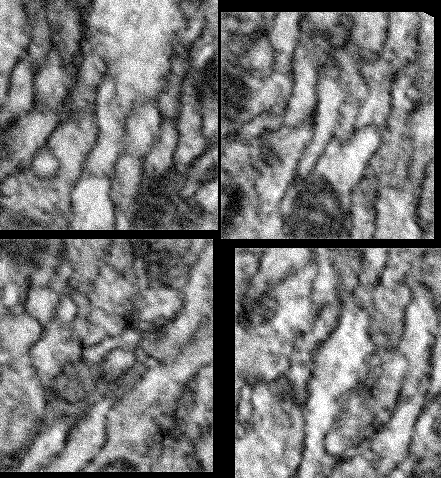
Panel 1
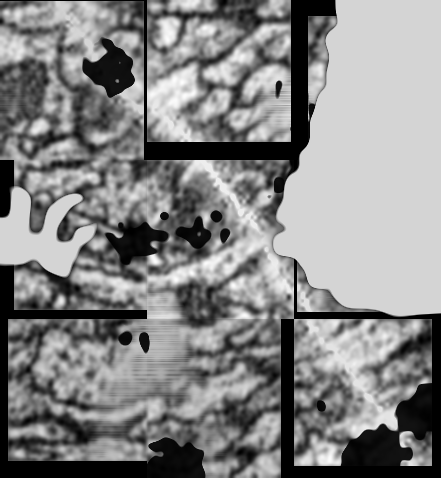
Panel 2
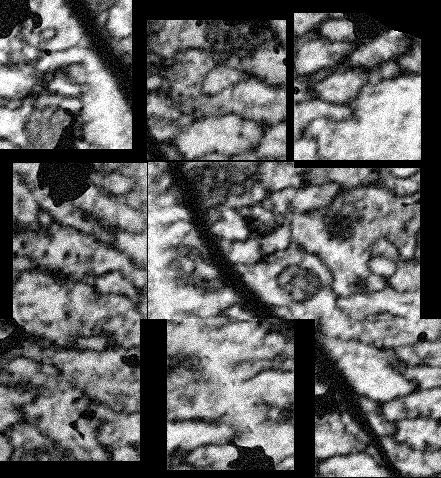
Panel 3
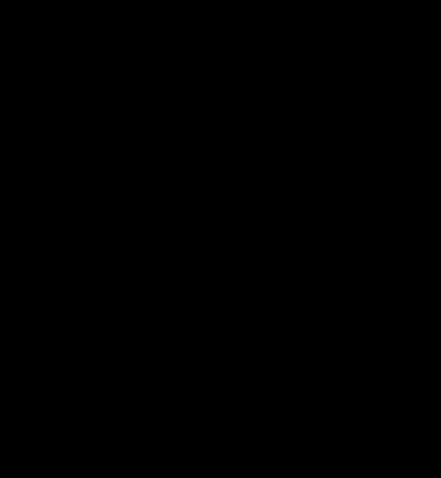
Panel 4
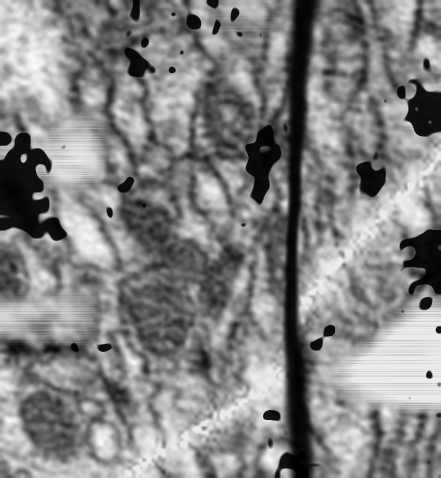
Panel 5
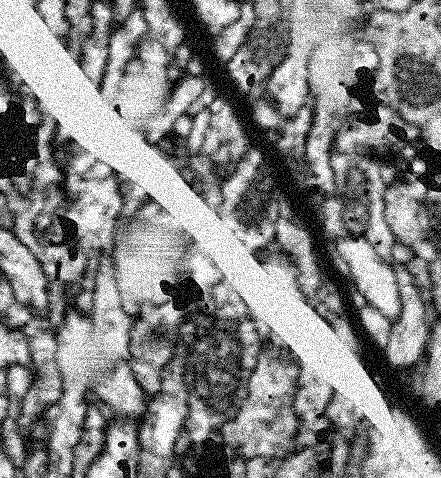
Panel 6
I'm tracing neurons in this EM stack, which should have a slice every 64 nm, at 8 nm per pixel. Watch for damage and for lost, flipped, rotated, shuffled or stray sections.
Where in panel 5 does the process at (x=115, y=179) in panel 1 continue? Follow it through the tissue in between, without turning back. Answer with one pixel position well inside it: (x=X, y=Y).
(x=104, y=198)

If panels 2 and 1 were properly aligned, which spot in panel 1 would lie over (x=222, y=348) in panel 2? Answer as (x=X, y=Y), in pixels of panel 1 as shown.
(x=321, y=300)

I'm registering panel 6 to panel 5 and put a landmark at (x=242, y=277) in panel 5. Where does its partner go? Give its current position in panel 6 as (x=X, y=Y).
(x=234, y=191)

